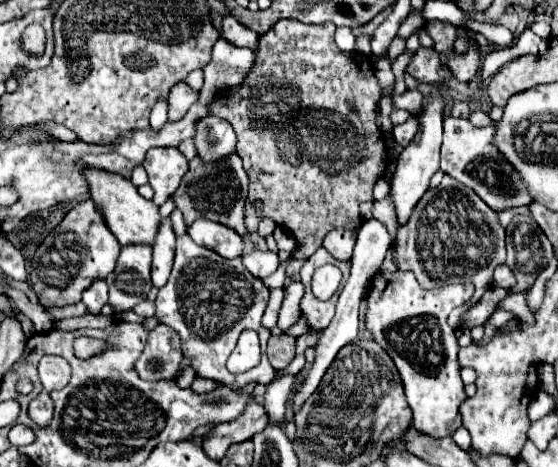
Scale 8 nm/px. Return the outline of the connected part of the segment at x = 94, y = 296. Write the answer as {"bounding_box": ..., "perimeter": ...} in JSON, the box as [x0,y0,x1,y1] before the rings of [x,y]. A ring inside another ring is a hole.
{"bounding_box":[82,281,108,313],"perimeter":[[[94,281],[94,285],[90,285],[90,289],[86,289],[86,293],[82,293],[82,303],[86,305],[86,309],[90,313],[100,313],[100,309],[104,307],[104,303],[108,301],[108,287],[106,281]]]}

